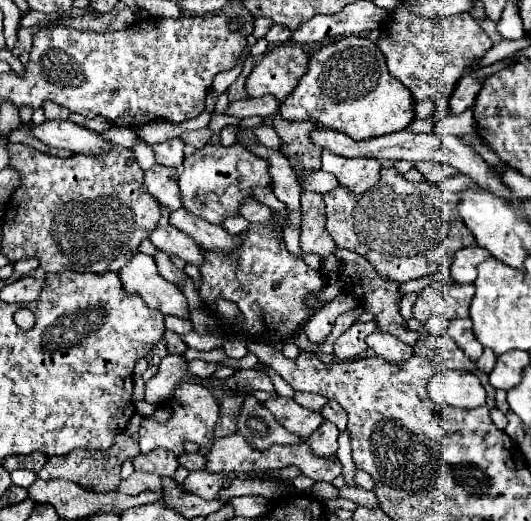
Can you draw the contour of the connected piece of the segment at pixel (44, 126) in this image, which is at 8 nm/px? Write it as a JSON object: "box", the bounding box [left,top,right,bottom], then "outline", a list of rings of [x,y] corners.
{"box":[28,120,110,154],"outline":[[[44,120],[42,124],[30,122],[28,130],[46,146],[64,148],[74,154],[102,154],[110,146],[110,142],[102,140],[98,132],[76,126],[70,120]]]}

